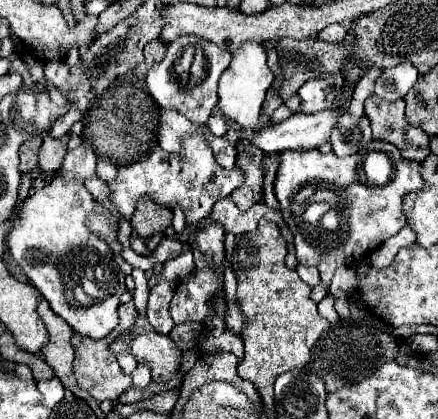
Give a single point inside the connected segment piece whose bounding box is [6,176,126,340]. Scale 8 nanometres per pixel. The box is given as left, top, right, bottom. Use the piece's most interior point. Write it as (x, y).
(72, 268)

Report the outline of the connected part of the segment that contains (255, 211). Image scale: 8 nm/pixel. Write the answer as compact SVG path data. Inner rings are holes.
M224 198L220 202L216 202L216 206L212 208L212 214L210 214L212 220L216 220L226 232L232 232L232 234L246 234L246 232L252 232L260 218L266 218L266 220L274 220L278 226L282 224L282 214L268 208L264 202L260 204L254 204L250 210L242 212L234 206L234 202L230 198Z

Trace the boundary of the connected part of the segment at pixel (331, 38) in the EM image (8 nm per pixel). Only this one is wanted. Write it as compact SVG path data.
M332 24L332 26L326 26L322 32L318 32L318 38L326 40L326 42L340 42L340 40L344 40L346 32L348 30L342 24Z

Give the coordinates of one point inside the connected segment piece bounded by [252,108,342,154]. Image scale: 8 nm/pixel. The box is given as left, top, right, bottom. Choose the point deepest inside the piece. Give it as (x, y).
(307, 131)

